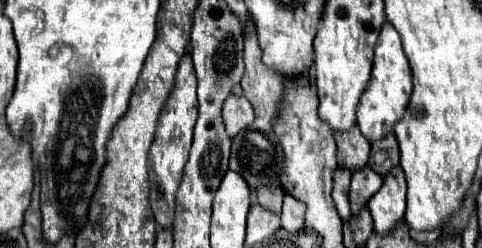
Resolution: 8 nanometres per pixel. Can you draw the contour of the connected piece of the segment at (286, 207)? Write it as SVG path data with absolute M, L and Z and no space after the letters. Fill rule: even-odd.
M285 194L283 198L283 214L281 214L281 226L289 232L299 232L305 222L305 202Z

